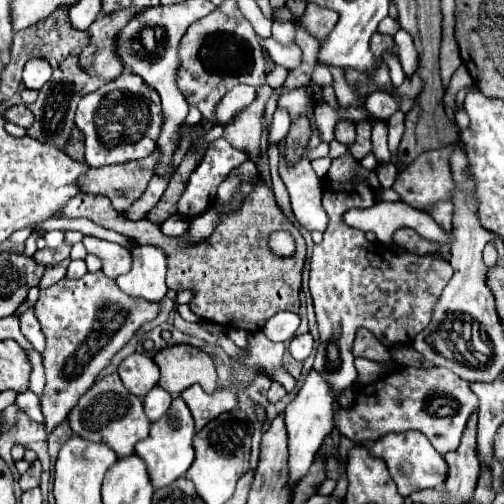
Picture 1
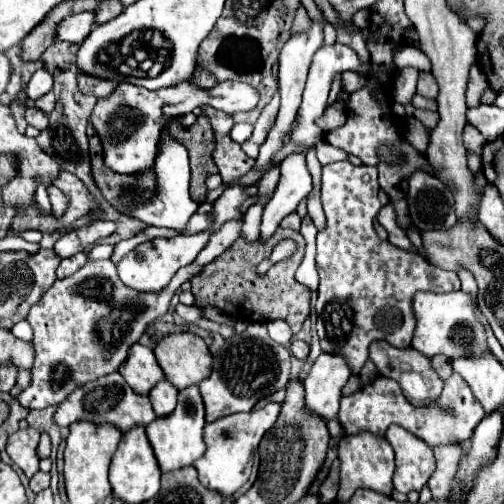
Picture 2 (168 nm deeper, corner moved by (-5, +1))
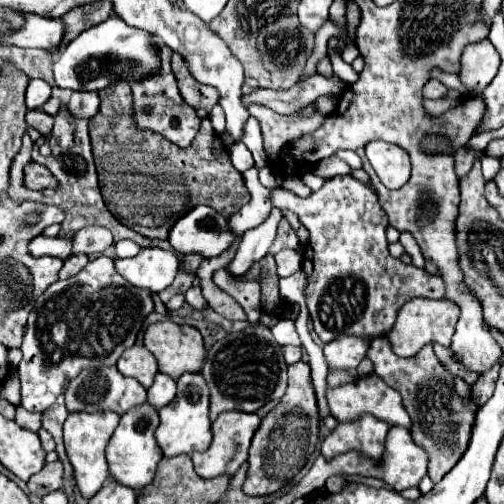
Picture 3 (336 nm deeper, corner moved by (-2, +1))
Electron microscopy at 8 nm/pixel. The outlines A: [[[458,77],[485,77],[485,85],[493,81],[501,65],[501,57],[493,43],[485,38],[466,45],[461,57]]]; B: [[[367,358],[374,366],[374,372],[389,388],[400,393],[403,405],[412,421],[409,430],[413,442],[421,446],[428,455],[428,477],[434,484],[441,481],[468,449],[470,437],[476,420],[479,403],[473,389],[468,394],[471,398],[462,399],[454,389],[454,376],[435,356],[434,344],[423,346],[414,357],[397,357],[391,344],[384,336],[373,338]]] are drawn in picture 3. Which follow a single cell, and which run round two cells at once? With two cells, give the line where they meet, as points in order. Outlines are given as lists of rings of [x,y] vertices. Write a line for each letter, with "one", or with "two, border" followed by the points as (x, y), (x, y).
A: one
B: one

